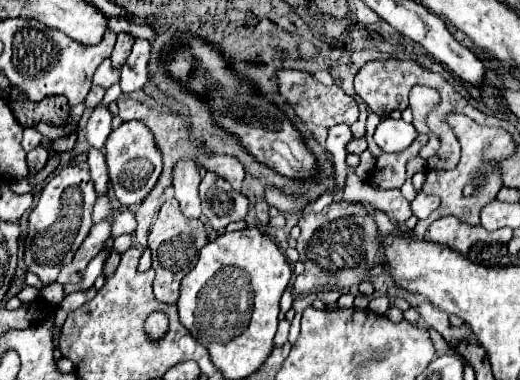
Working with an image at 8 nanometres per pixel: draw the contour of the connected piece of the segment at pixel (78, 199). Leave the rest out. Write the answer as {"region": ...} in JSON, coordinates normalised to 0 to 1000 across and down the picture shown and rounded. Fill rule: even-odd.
{"region":[[[150,434],[123,439],[81,503],[73,539],[54,571],[54,624],[46,645],[46,687],[54,713],[69,718],[85,745],[104,745],[115,708],[131,697],[177,597],[177,545],[185,503],[169,445]]]}

